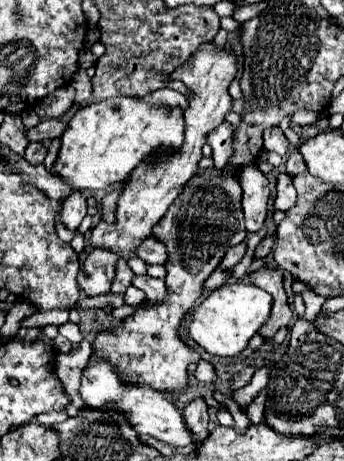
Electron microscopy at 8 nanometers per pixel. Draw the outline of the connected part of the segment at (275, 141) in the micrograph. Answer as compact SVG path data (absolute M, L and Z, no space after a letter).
M278 127L264 131L264 149L266 151L274 151L284 157L288 153L288 145L290 145L288 139L284 137L284 133Z

